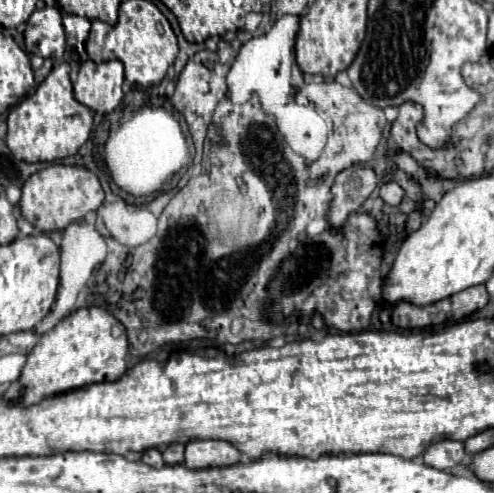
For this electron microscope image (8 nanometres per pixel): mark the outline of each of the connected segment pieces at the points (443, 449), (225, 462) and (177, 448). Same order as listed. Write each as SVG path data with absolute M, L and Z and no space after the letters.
M442 439L426 449L424 463L428 463L430 467L440 467L440 471L448 471L458 463L462 463L464 457L466 457L464 443L454 439Z
M190 441L186 445L186 467L230 467L240 461L242 453L228 441Z
M182 443L168 445L168 447L164 449L164 461L166 461L166 465L170 465L170 467L182 465L182 463L184 463L184 445L182 445Z

